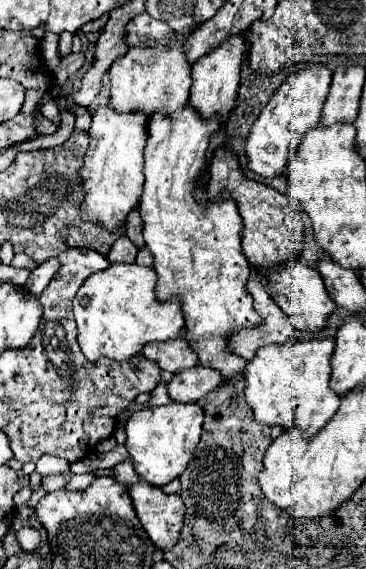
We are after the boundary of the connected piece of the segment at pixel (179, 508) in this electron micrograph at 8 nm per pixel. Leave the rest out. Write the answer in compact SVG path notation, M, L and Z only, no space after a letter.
M147 483L129 487L137 517L157 549L167 551L177 543L185 505L179 495L165 495Z

